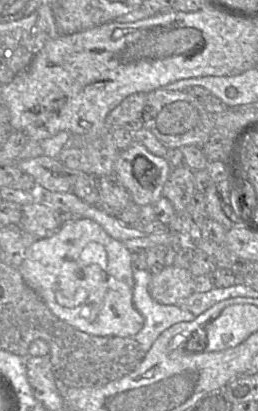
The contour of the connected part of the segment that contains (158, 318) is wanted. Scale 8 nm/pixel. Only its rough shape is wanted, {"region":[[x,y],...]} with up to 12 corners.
{"region":[[133,266],[133,303],[144,317],[134,336],[148,352],[162,332],[195,316],[149,293],[152,274]]}

